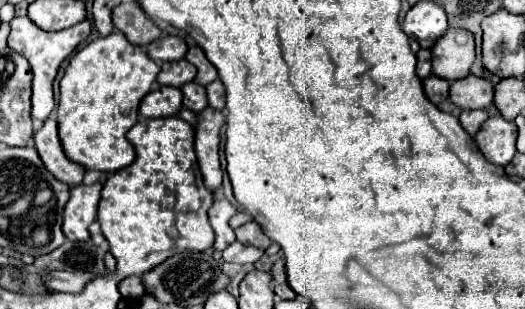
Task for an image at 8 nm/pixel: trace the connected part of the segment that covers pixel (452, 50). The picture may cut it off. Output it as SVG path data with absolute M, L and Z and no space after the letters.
M448 28L432 46L432 72L448 82L468 76L472 62L474 36L464 28Z

